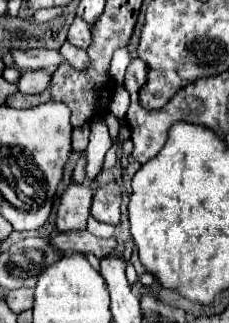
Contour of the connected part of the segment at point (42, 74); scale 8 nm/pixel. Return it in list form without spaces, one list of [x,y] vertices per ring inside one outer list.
[[[25,71],[17,81],[17,89],[21,93],[39,93],[49,85],[49,81],[51,75],[47,71]]]

